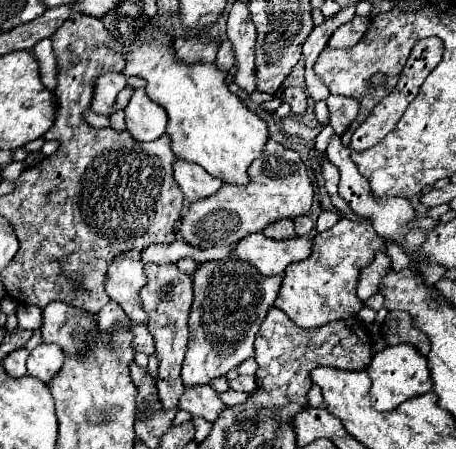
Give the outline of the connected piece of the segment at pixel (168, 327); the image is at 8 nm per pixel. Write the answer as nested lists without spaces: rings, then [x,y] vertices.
[[[145,263],[145,275],[147,285],[141,289],[141,307],[149,315],[149,331],[155,339],[155,349],[159,355],[159,375],[157,375],[157,391],[159,401],[163,405],[163,411],[179,409],[179,397],[185,393],[185,387],[181,383],[181,363],[187,351],[187,317],[193,303],[193,283],[189,275],[181,273],[175,265],[157,265],[157,263]]]

